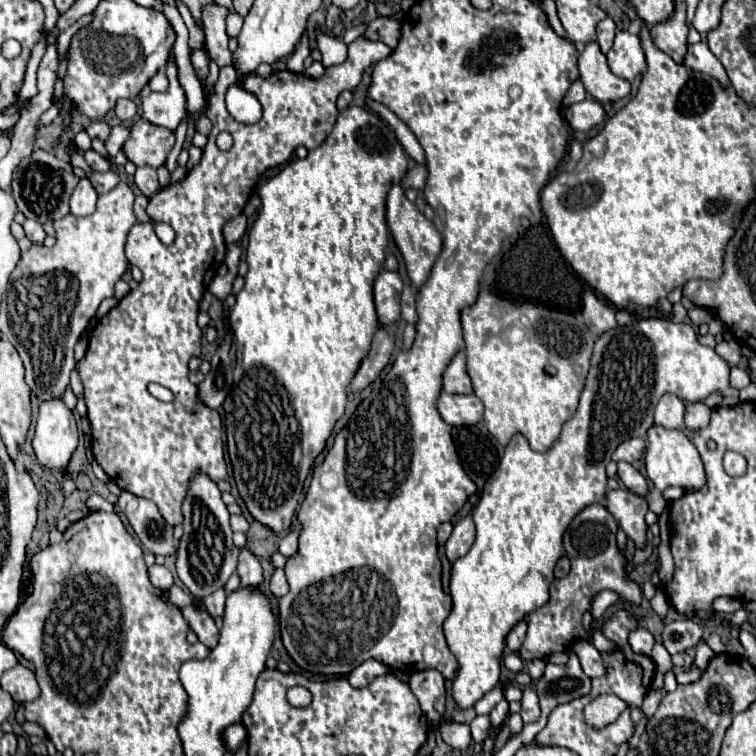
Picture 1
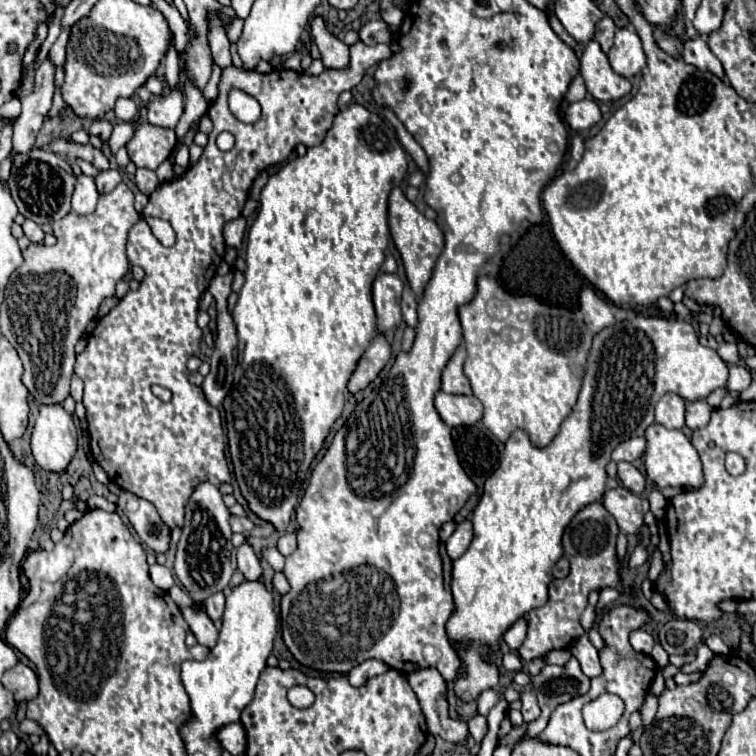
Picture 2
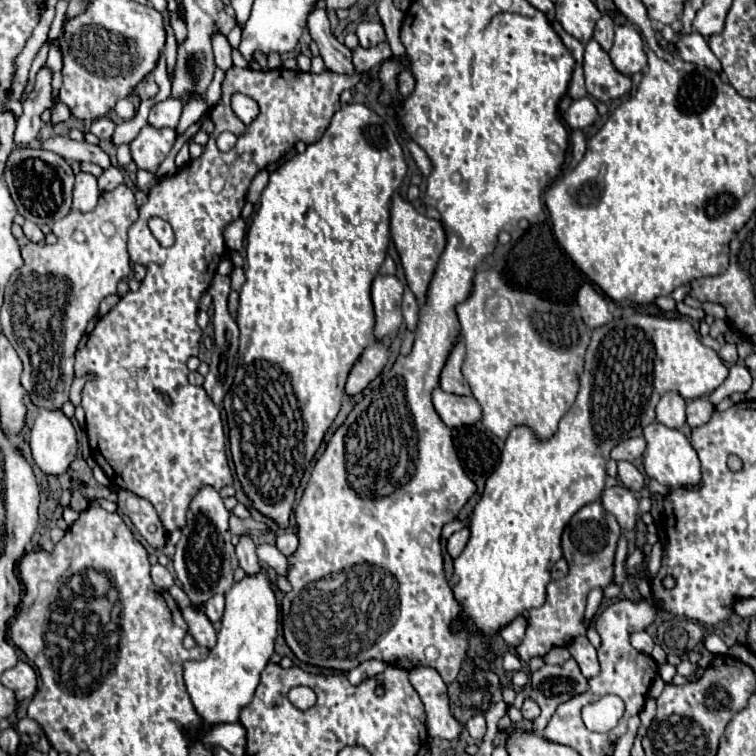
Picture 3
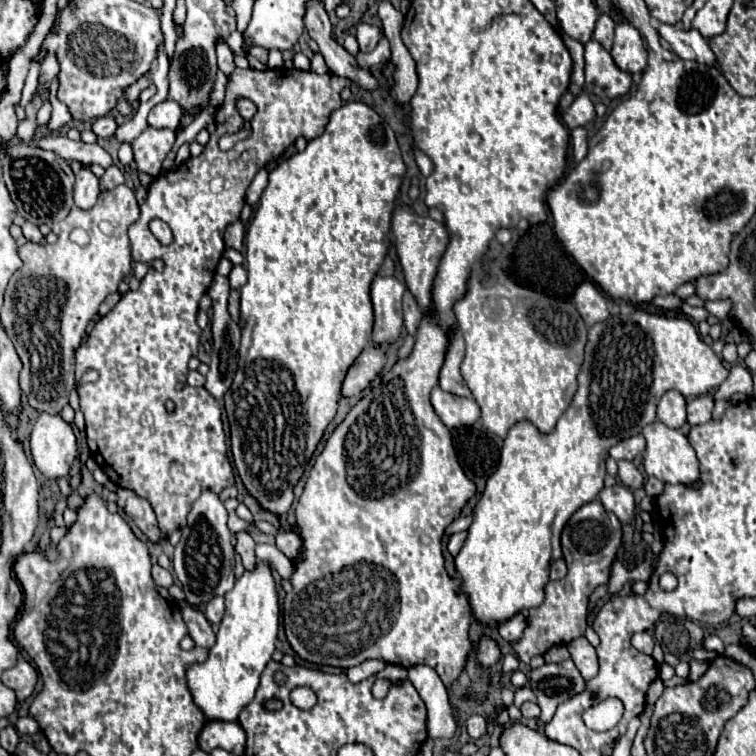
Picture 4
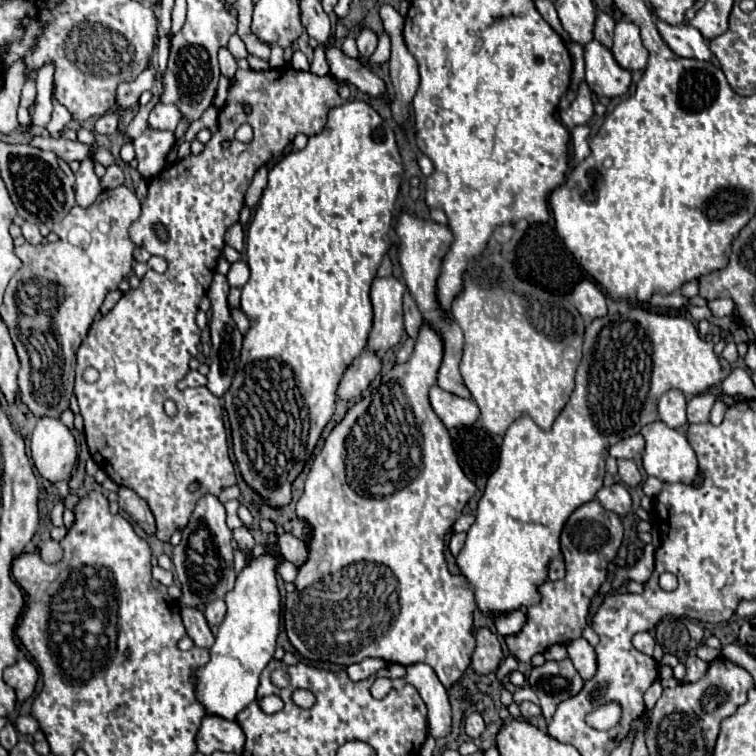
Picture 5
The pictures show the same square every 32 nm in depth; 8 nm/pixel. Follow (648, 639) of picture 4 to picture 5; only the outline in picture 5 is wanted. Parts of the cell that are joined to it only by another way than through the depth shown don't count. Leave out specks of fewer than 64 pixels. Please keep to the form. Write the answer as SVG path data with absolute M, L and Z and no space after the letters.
M644 632L636 634L634 640L632 640L632 644L634 644L636 650L640 650L640 652L644 652L644 654L648 654L648 656L650 656L652 650L654 650L654 638L652 638L650 634L644 634Z

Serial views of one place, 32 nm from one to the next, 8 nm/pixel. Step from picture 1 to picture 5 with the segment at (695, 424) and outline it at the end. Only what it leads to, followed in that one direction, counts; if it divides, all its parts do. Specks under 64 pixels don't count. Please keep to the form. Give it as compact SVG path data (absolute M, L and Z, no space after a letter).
M714 386L702 394L696 394L694 398L688 400L688 422L708 422L708 416L710 416L710 410L714 406L714 402L722 400L726 406L734 404L734 396L728 396L722 392L720 386Z

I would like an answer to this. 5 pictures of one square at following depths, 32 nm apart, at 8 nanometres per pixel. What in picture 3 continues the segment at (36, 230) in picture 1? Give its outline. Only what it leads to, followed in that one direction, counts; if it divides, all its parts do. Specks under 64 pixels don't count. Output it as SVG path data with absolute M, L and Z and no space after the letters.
M24 222L22 230L24 230L24 236L26 236L30 242L42 242L42 240L44 240L42 230L40 230L34 222Z

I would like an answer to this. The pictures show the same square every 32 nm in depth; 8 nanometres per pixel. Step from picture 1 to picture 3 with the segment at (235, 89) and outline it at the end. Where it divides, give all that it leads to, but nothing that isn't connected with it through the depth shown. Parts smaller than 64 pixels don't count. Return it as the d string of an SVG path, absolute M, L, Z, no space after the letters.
M234 94L231 99L231 107L244 124L250 124L258 116L258 104L244 94Z

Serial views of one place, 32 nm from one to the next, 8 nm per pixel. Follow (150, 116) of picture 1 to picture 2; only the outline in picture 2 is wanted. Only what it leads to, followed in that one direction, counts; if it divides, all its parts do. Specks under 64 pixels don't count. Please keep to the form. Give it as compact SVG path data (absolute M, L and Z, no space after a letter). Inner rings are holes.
M170 40L170 46L166 50L164 68L166 68L166 80L170 84L176 84L176 78L178 78L178 52L174 48L174 40ZM172 90L170 96L160 98L160 96L150 96L148 100L148 122L154 126L164 126L164 128L174 128L182 116L184 110L184 98L180 92Z

